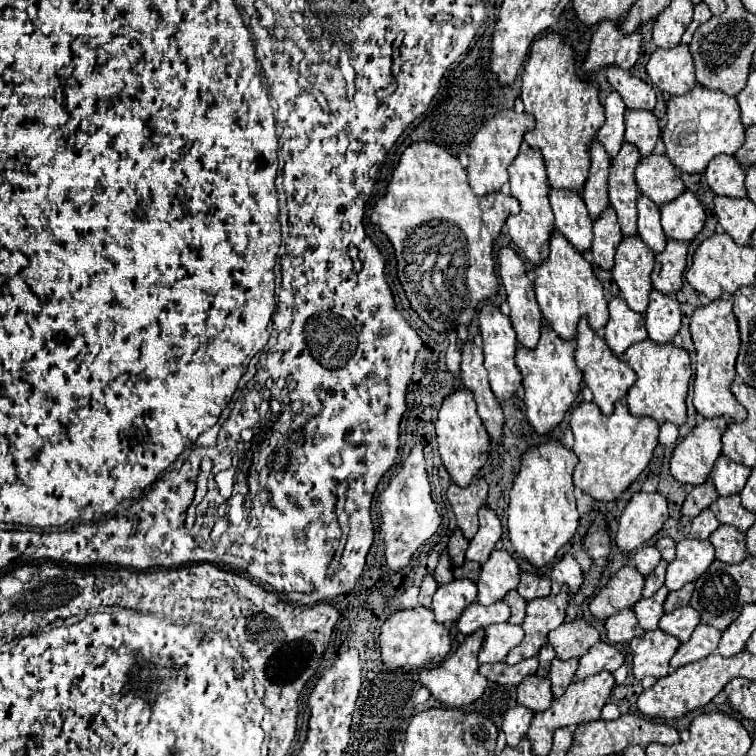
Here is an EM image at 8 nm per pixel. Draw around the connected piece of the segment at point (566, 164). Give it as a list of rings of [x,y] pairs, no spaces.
[[[546,35],[534,41],[524,65],[520,97],[526,113],[536,119],[534,131],[524,139],[542,153],[550,187],[582,193],[590,169],[590,145],[604,125],[604,113],[598,103],[598,87],[576,75],[572,47],[560,35]]]

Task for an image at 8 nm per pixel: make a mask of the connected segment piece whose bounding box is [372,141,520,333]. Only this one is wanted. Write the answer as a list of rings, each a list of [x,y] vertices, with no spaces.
[[[422,141],[410,145],[402,153],[402,159],[388,185],[388,193],[374,207],[372,223],[378,225],[380,231],[390,239],[398,263],[396,275],[410,301],[410,307],[432,331],[448,333],[450,329],[456,331],[458,327],[468,327],[478,305],[498,293],[492,249],[508,215],[518,211],[520,207],[516,199],[500,191],[496,195],[484,195],[484,199],[472,195],[464,167],[440,145]]]

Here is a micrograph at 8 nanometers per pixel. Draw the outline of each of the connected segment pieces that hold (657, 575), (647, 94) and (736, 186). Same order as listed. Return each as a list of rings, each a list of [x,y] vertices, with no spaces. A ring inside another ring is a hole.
[[[660,561],[658,567],[652,571],[652,575],[646,579],[646,585],[642,589],[642,595],[644,597],[652,597],[662,585],[664,585],[664,575],[666,575],[666,561]]]
[[[610,67],[606,77],[608,83],[612,85],[612,91],[620,93],[626,109],[646,109],[646,111],[654,109],[656,93],[642,79],[636,79],[630,71],[620,71],[618,67]]]
[[[718,155],[706,169],[706,181],[716,195],[746,197],[744,169],[738,167],[732,155]]]

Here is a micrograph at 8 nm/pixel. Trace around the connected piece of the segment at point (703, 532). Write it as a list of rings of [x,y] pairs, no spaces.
[[[704,509],[698,517],[692,519],[690,525],[690,539],[708,539],[712,535],[712,531],[718,529],[718,519],[712,515],[710,509]]]

